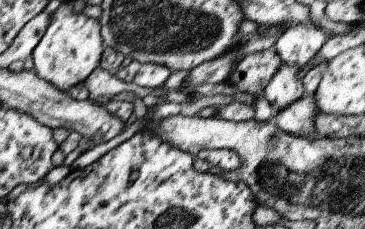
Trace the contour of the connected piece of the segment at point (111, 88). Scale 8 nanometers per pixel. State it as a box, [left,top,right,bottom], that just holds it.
[84,65,171,101]

